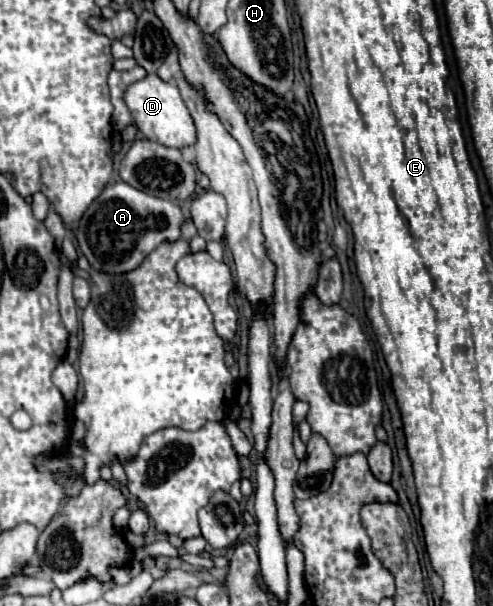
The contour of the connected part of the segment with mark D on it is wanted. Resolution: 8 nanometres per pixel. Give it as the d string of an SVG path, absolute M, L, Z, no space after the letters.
M146 74L146 78L130 84L124 92L124 102L138 126L138 130L152 142L170 146L170 148L182 148L190 146L196 140L196 128L192 122L192 116L178 92L178 88L172 82L164 82L156 74Z

